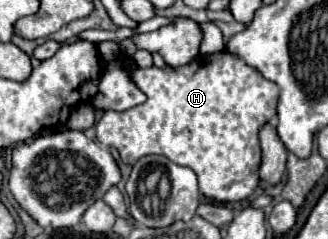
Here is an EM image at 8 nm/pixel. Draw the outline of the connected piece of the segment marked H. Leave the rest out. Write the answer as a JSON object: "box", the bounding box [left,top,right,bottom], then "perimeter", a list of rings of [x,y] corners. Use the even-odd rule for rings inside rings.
{"box":[96,51,278,203],"perimeter":[[[226,51],[214,55],[198,55],[190,65],[178,69],[136,69],[132,73],[132,79],[148,99],[146,103],[122,113],[106,111],[96,125],[96,137],[100,143],[116,147],[122,161],[130,165],[140,157],[154,153],[164,155],[178,165],[190,167],[198,175],[200,193],[218,203],[242,201],[256,191],[260,183],[258,171],[262,163],[258,129],[274,117],[278,103],[278,87],[272,81],[264,79],[256,69],[248,67],[242,59]]]}

